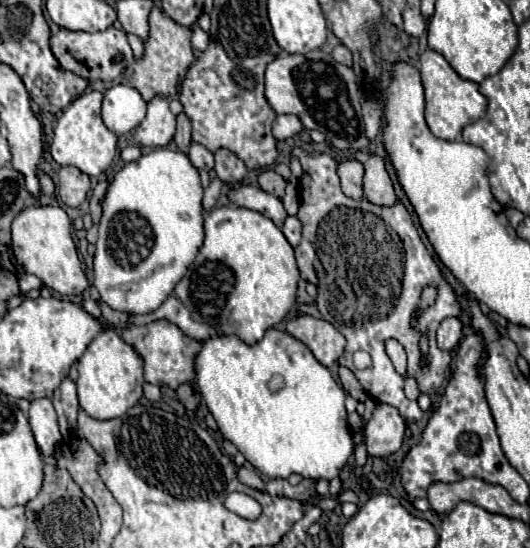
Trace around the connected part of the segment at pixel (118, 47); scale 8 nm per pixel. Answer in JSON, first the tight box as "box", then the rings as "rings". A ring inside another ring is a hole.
{"box":[49,27,133,83],"rings":[[[109,27],[105,31],[97,31],[97,33],[59,29],[57,33],[51,35],[49,47],[65,71],[71,71],[87,81],[105,81],[105,83],[113,81],[133,61],[133,51],[127,43],[125,31],[119,31],[115,27]]]}

